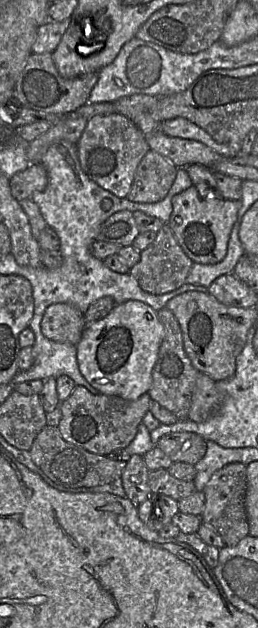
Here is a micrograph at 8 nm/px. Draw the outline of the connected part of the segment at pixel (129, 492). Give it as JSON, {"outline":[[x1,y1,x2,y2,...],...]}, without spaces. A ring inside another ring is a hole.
{"outline":[[134,454,126,462,121,475,126,496,135,505,139,505,151,496,149,487,149,472,143,456]]}

